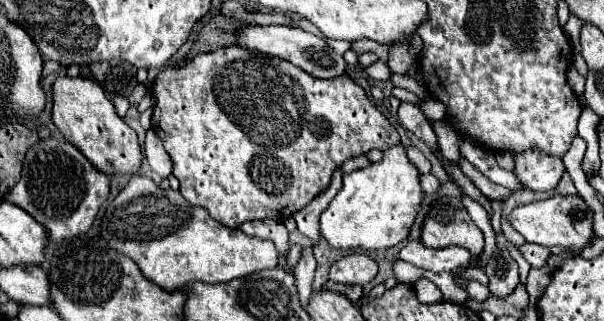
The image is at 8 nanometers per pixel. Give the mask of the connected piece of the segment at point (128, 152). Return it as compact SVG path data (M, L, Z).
M59 77L53 83L53 123L63 133L65 141L75 145L97 171L105 175L137 175L141 171L143 155L137 133L117 115L97 81Z

